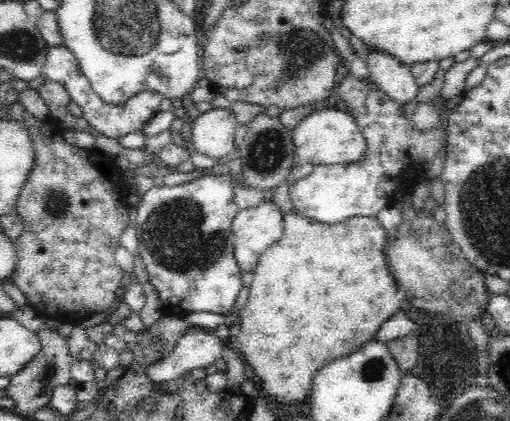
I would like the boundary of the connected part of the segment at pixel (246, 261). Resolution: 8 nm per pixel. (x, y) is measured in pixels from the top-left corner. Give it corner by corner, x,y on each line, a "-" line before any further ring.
273,201
236,214
231,225
233,254
243,274
254,271
264,251
282,237
283,214

